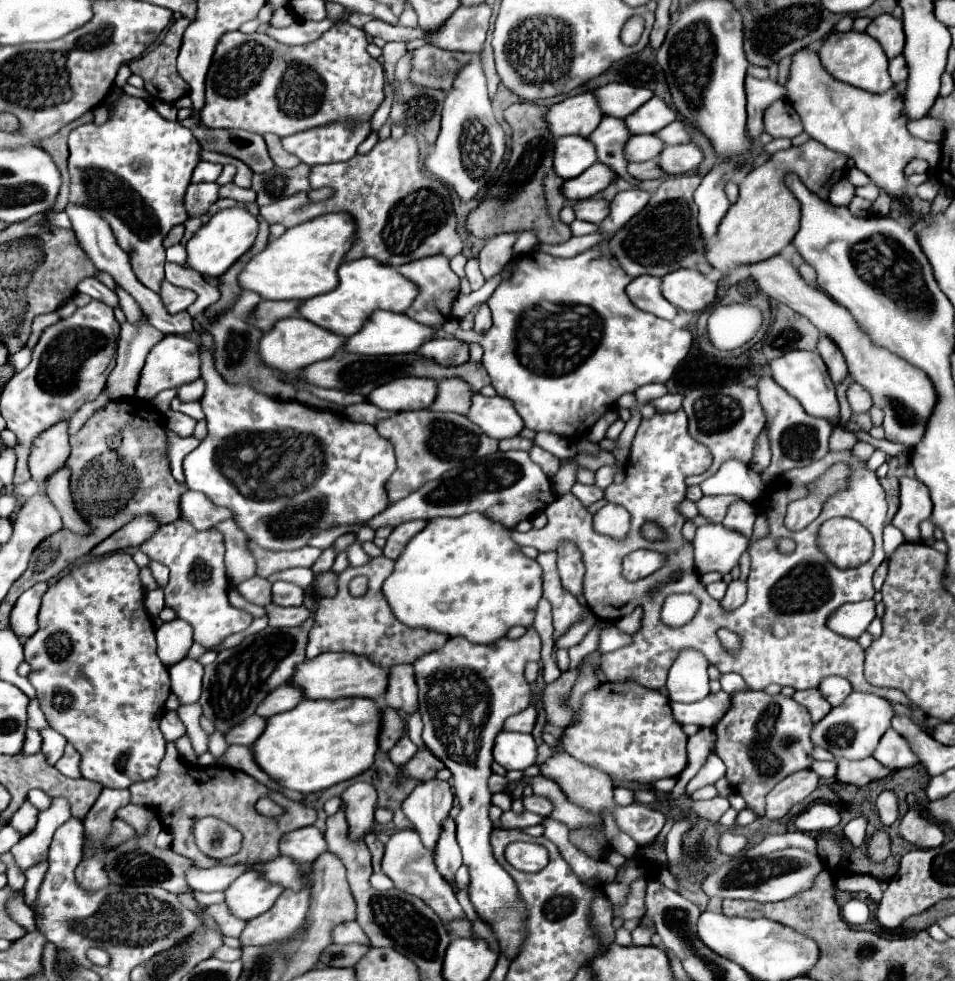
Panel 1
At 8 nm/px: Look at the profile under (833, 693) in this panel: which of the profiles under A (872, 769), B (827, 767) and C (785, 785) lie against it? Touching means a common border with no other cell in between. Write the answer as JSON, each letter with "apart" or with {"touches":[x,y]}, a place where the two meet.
{"A":"apart","B":"apart","C":"apart"}

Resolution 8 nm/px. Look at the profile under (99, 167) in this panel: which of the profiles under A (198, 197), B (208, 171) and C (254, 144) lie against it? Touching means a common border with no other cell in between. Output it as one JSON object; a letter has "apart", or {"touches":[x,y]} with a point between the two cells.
{"A":{"touches":[184,202]},"B":{"touches":[193,171]},"C":{"touches":[193,134]}}

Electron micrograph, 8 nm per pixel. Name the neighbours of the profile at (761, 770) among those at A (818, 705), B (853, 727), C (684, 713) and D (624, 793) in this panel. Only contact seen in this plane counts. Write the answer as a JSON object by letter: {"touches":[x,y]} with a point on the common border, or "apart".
{"A":{"touches":[805,708]},"B":{"touches":[810,735]},"C":{"touches":[726,711]},"D":"apart"}

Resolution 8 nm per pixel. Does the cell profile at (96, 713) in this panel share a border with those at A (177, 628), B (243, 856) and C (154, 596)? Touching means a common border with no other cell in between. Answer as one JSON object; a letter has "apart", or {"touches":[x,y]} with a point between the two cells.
{"A":{"touches":[156,650]},"B":{"touches":[158,768]},"C":{"touches":[145,606]}}

